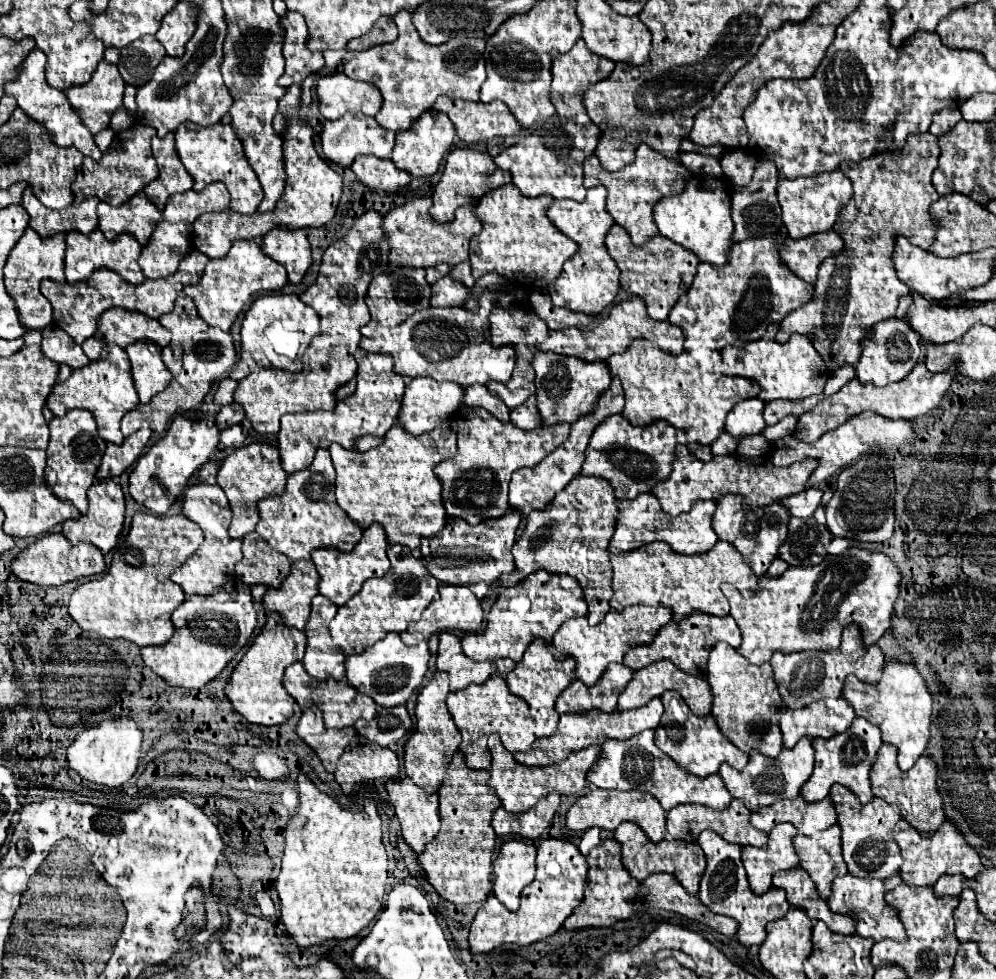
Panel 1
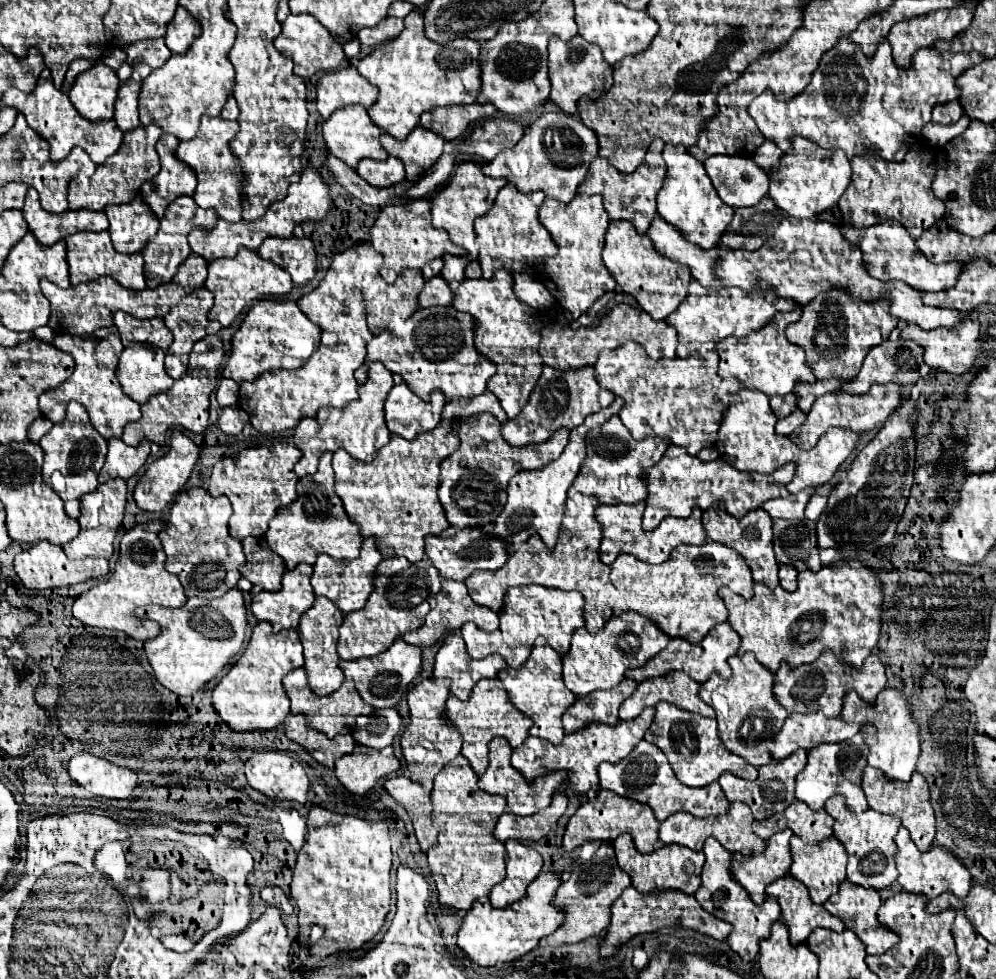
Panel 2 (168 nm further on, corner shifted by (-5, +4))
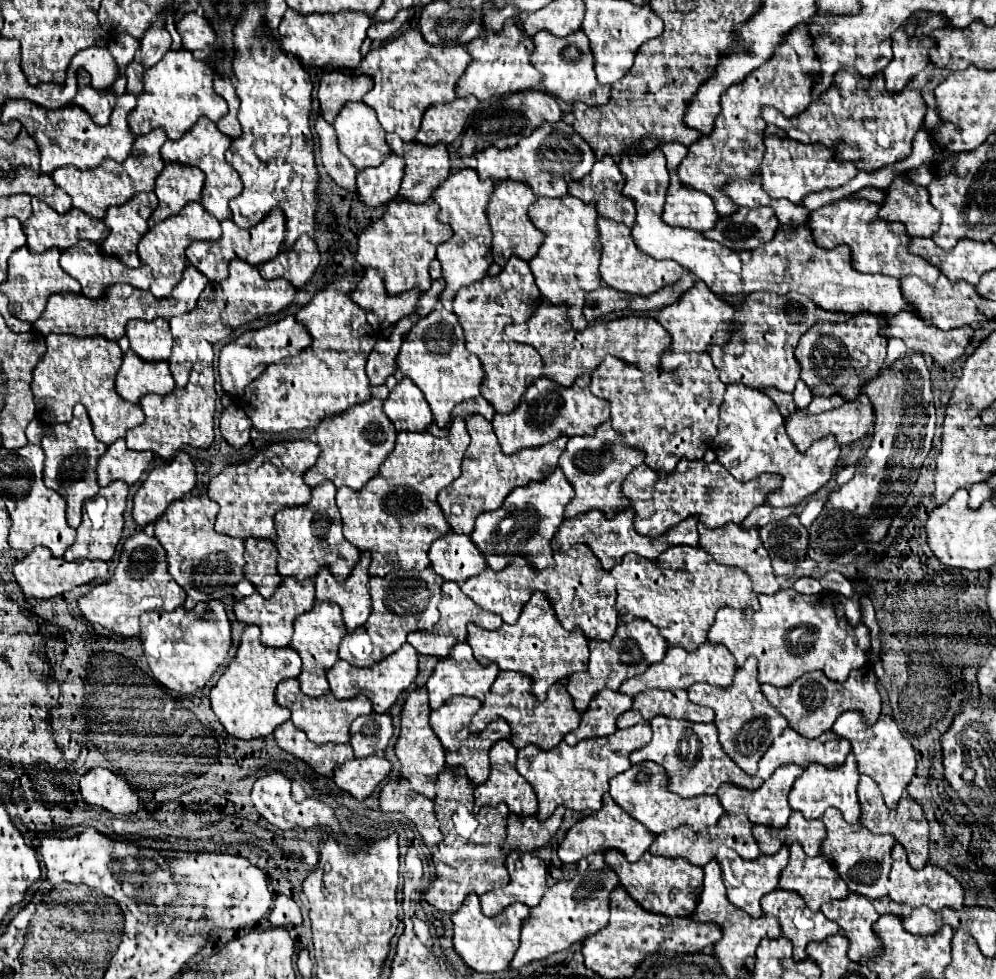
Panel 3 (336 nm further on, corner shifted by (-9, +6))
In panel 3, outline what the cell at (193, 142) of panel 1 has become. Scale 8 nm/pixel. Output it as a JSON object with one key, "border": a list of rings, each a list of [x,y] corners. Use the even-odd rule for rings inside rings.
{"border":[[[199,118],[197,124],[193,126],[193,130],[189,130],[181,140],[177,140],[177,142],[167,140],[161,148],[161,160],[163,162],[177,162],[177,164],[185,164],[185,166],[197,166],[205,172],[207,180],[205,180],[205,190],[203,190],[201,204],[217,220],[231,218],[229,200],[239,196],[241,190],[243,190],[243,182],[241,182],[237,170],[231,164],[227,164],[227,160],[225,160],[225,150],[229,146],[231,146],[229,136],[221,134],[209,118]]]}

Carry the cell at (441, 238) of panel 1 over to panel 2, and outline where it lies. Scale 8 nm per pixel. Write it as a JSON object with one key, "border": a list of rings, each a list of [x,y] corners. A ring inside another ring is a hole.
{"border":[[[425,198],[411,200],[407,204],[391,204],[385,206],[371,228],[371,244],[377,252],[383,254],[383,266],[381,276],[385,282],[393,284],[395,274],[399,274],[405,268],[423,268],[435,258],[443,258],[445,254],[463,256],[465,250],[459,248],[449,240],[449,234],[445,230],[437,230],[431,224],[431,202]]]}

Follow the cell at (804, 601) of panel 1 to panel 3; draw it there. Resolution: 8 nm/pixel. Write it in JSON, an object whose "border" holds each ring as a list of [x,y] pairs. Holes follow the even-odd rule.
{"border":[[[779,590],[773,596],[759,596],[761,608],[751,616],[753,620],[749,622],[741,610],[735,608],[721,608],[715,616],[713,628],[707,634],[707,640],[719,646],[729,648],[729,652],[735,656],[737,664],[743,664],[747,656],[757,656],[759,660],[759,682],[761,684],[773,684],[779,688],[791,686],[801,674],[813,672],[813,670],[823,670],[829,680],[843,682],[851,670],[863,668],[867,664],[867,654],[869,654],[869,630],[867,626],[849,626],[843,618],[839,620],[835,616],[835,610],[831,602],[823,598],[823,594],[817,596],[803,596],[797,594],[795,590]]]}

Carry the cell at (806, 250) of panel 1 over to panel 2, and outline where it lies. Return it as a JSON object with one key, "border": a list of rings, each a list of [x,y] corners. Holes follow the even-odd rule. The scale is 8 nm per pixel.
{"border":[[[661,218],[653,220],[653,226],[647,230],[647,236],[653,240],[655,248],[661,254],[689,266],[693,278],[699,280],[699,284],[705,286],[707,290],[717,290],[723,286],[739,286],[741,290],[751,292],[755,284],[761,284],[763,288],[773,288],[783,298],[797,300],[801,306],[809,304],[819,292],[833,286],[847,288],[851,296],[867,302],[891,294],[891,314],[897,318],[905,318],[909,324],[917,324],[923,330],[933,330],[939,326],[951,328],[963,324],[967,318],[977,316],[977,310],[961,316],[961,312],[953,312],[951,308],[927,306],[921,300],[921,292],[909,288],[909,284],[901,284],[897,280],[881,282],[877,278],[871,278],[861,264],[861,250],[855,244],[849,244],[845,236],[841,236],[839,224],[831,224],[831,222],[785,218],[777,226],[777,232],[759,250],[753,252],[727,250],[727,248],[701,250],[695,244],[689,244],[679,234],[677,228],[669,226]],[[717,258],[721,258],[719,264],[715,262]]]}

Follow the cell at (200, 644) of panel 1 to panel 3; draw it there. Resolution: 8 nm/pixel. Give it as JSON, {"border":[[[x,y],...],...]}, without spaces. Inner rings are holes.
{"border":[[[223,602],[197,604],[193,610],[177,608],[173,612],[141,614],[139,632],[143,654],[157,684],[189,696],[201,690],[207,680],[225,664],[231,648],[231,626]]]}

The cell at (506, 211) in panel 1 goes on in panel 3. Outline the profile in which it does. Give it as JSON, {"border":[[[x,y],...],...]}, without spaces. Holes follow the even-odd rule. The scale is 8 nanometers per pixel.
{"border":[[[501,180],[495,184],[495,190],[489,198],[489,206],[487,206],[487,220],[493,232],[493,256],[497,254],[501,260],[509,260],[511,256],[519,256],[525,262],[529,262],[537,250],[543,244],[543,234],[529,222],[527,218],[527,208],[535,202],[535,194],[531,192],[529,186],[521,184],[521,182],[513,182],[513,180]]]}

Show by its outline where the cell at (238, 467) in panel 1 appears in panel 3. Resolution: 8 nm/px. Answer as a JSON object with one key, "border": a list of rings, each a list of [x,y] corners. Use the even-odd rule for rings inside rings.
{"border":[[[297,440],[297,442],[283,442],[279,450],[263,448],[255,458],[243,464],[227,466],[221,474],[211,478],[209,482],[209,498],[215,500],[221,510],[215,522],[215,530],[219,534],[231,538],[275,538],[275,524],[273,518],[281,508],[303,506],[309,502],[311,488],[303,482],[305,470],[309,470],[321,454],[321,448],[311,440]]]}

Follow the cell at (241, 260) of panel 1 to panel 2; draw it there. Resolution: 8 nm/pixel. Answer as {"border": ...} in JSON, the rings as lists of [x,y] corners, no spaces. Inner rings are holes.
{"border":[[[239,248],[235,258],[221,258],[209,262],[209,276],[203,286],[215,296],[213,308],[209,310],[209,320],[219,320],[227,328],[247,304],[265,296],[289,294],[293,282],[289,280],[289,274],[283,268],[277,268],[277,264],[263,260],[261,256],[257,256],[255,250]]]}

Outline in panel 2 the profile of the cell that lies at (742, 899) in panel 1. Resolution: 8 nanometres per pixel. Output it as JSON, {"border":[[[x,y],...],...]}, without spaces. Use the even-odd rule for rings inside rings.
{"border":[[[709,838],[705,842],[703,852],[707,860],[705,860],[703,874],[701,874],[701,888],[695,892],[695,898],[707,912],[733,924],[733,932],[727,938],[729,946],[745,962],[755,960],[755,956],[759,954],[759,942],[771,934],[771,924],[781,918],[781,906],[777,904],[777,900],[773,900],[773,896],[767,896],[767,900],[761,906],[749,900],[749,894],[745,892],[745,888],[741,888],[741,884],[737,884],[737,880],[729,876],[729,860],[733,860],[733,852],[725,850],[717,840]]]}

